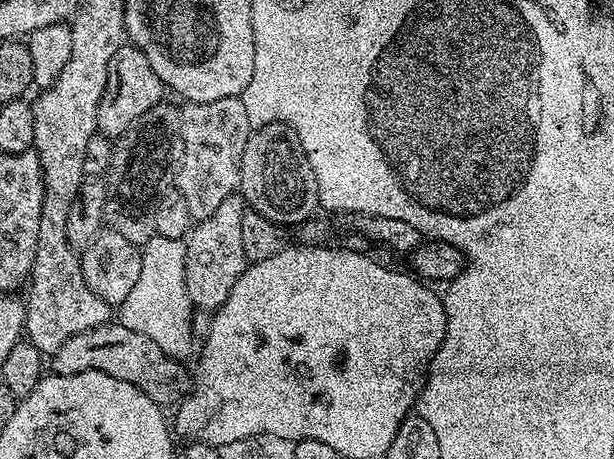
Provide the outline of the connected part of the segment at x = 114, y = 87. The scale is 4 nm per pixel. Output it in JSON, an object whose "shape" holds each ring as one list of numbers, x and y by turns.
{"shape":[[124,45,116,49,108,65,108,81,104,85,104,93,96,109,97,134,111,137,123,135,137,119,148,113,148,109,163,102,162,91,164,84,160,77,156,77,156,69,148,65,148,57,144,57,140,48]]}

